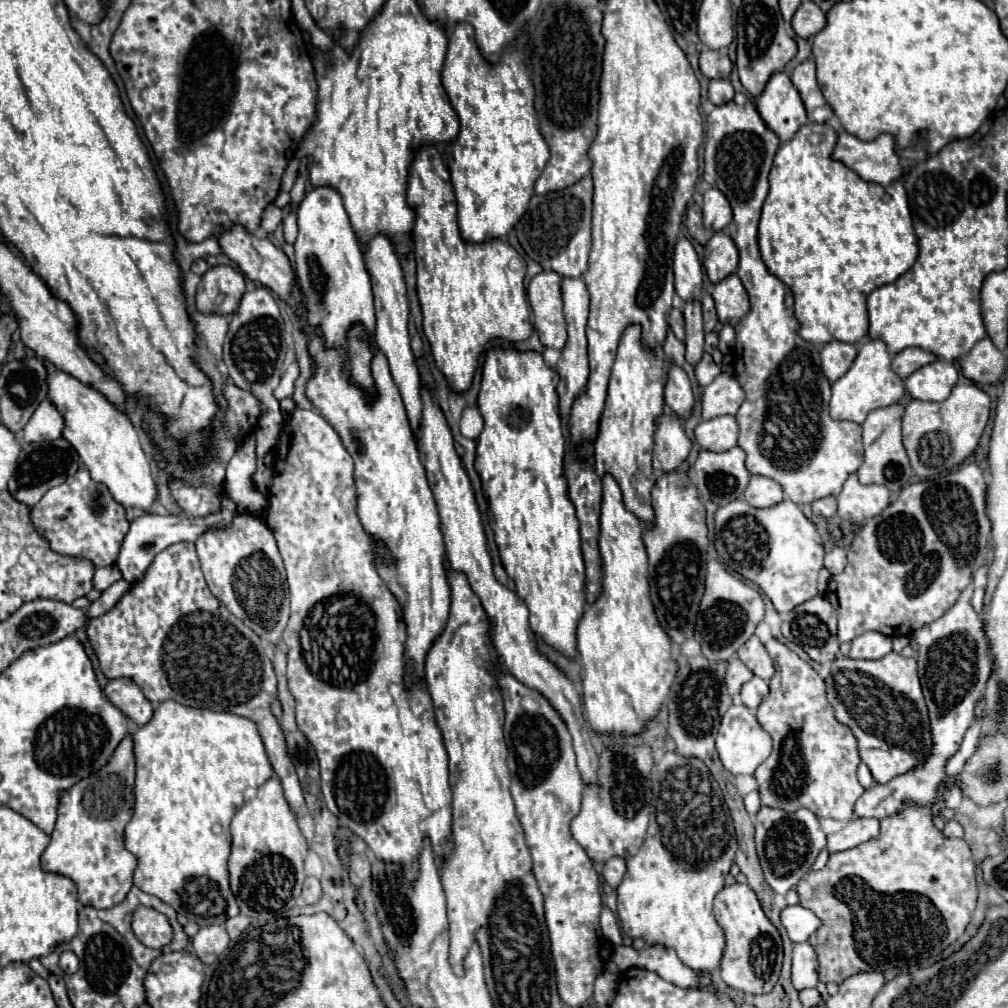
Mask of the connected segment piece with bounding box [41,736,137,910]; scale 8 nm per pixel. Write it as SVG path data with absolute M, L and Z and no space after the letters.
M125 736L105 768L77 782L61 796L57 824L51 834L51 844L41 856L41 868L71 878L83 906L97 910L113 908L125 900L133 886L137 858L123 846L123 828L133 816L133 788L133 742L131 736Z

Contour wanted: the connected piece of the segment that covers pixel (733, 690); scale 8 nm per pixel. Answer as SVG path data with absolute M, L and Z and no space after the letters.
M737 658L729 660L729 666L727 666L725 673L725 686L731 696L739 694L741 686L751 678L753 678L753 672L741 660L737 660Z

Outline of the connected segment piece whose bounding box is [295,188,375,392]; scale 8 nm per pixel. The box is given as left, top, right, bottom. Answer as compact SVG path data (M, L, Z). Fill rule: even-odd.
M311 188L311 192L307 192L303 202L299 204L297 224L299 236L295 240L295 270L307 296L307 322L319 326L319 332L325 336L327 346L345 346L349 350L351 380L371 392L371 340L347 338L347 330L355 322L365 324L367 332L373 334L375 310L371 280L363 266L359 240L343 208L343 198L333 188Z

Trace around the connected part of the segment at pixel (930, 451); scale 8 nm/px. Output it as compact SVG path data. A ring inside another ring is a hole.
M957 384L951 396L943 402L911 400L903 416L903 444L915 474L919 478L935 478L959 466L969 454L975 452L987 426L989 412L991 398L975 384Z

